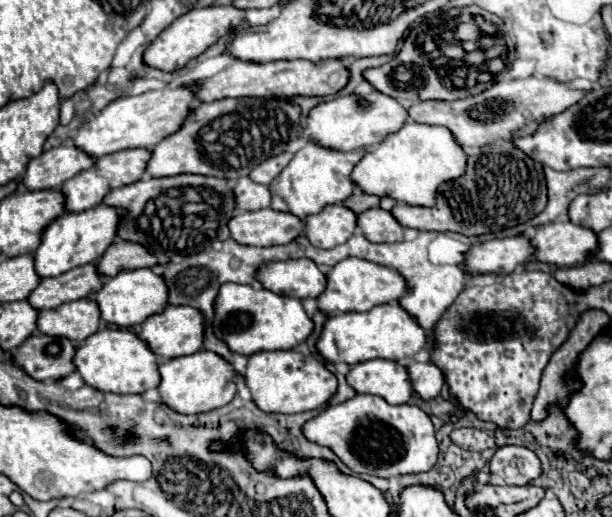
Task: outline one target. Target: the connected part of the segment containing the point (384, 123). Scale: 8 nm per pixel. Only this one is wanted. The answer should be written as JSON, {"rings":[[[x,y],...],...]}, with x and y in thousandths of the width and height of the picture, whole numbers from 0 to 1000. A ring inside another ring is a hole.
{"rings":[[[608,178],[601,186],[559,186],[516,205],[500,228],[497,259],[507,271],[549,290],[608,286],[637,259],[650,255],[667,236],[667,228],[667,213],[650,193],[624,178]]]}

